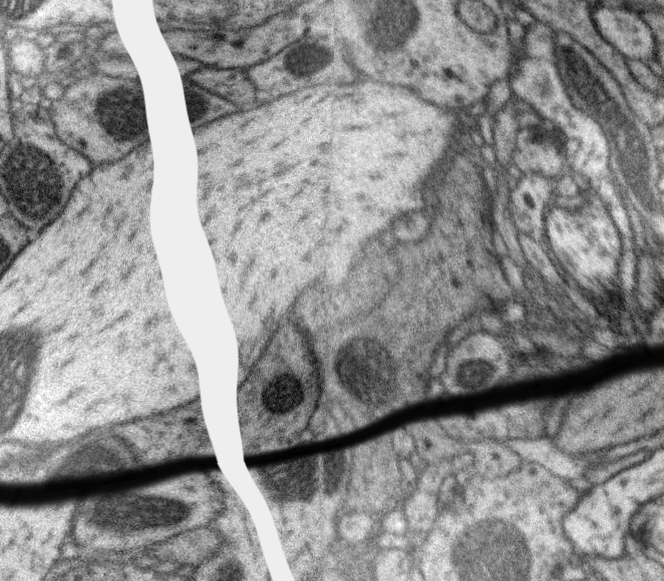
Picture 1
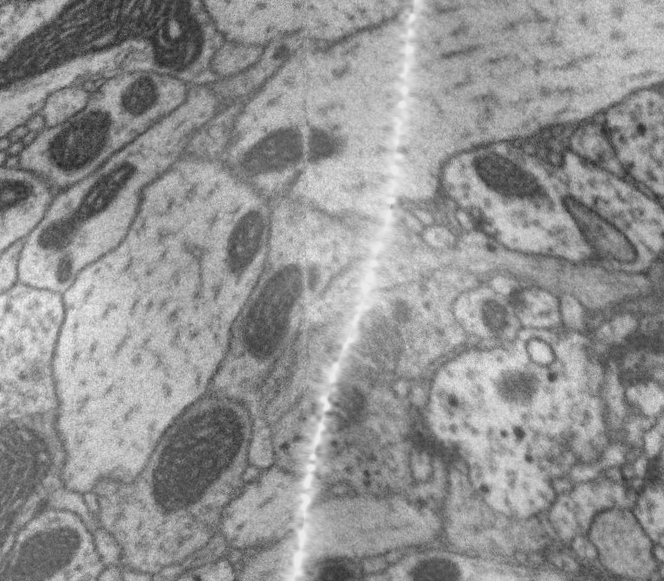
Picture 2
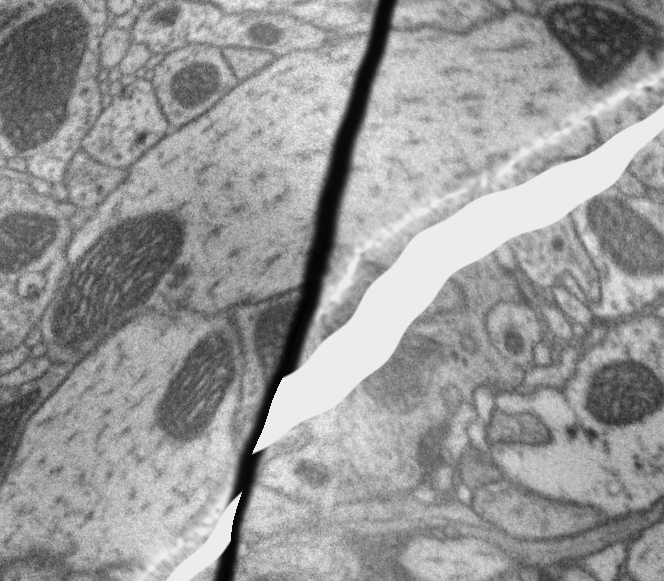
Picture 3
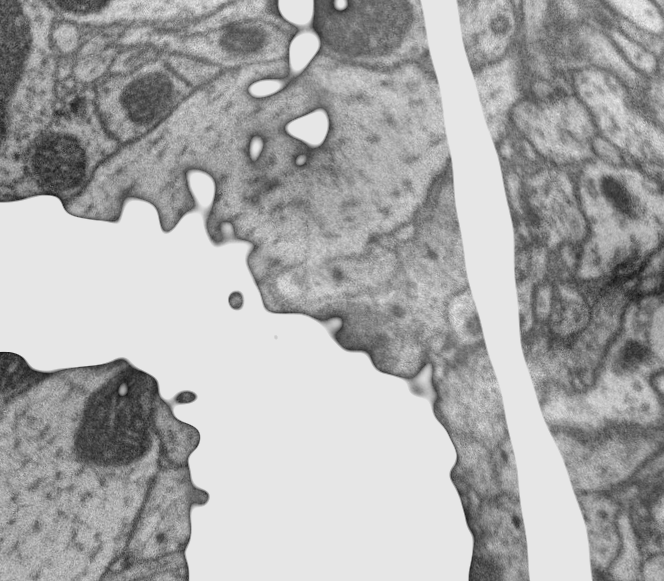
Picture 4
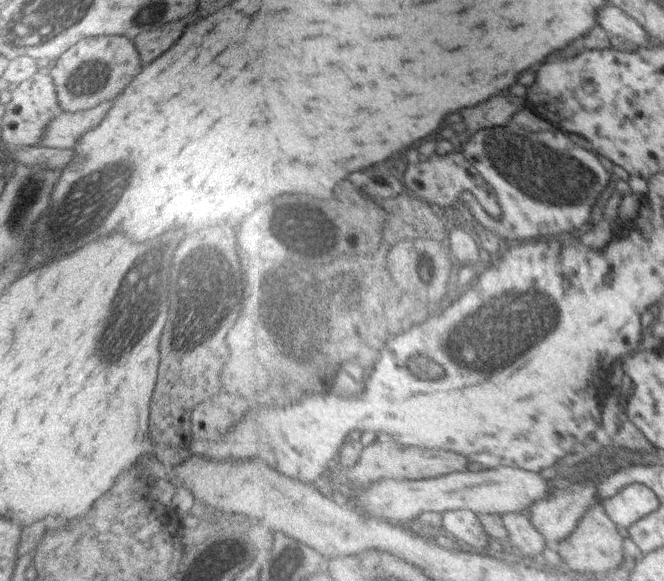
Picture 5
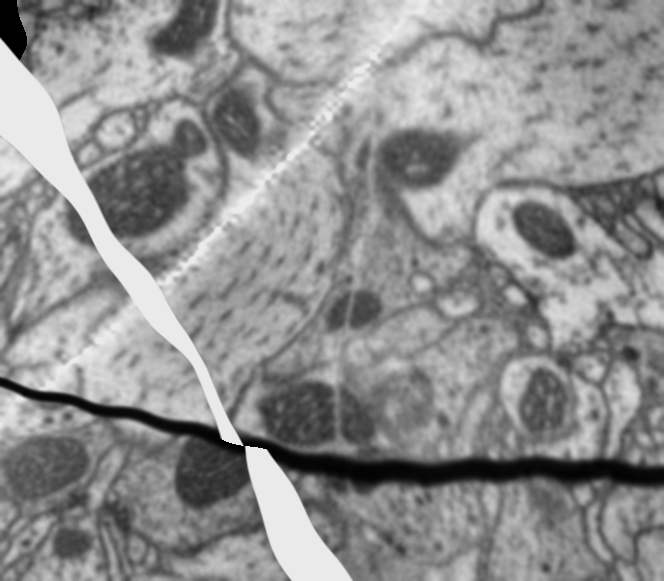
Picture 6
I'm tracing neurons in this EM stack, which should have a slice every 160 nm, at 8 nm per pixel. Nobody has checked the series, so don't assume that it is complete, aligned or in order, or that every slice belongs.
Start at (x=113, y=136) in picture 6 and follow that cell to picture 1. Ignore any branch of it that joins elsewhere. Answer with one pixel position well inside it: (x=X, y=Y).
(x=37, y=177)

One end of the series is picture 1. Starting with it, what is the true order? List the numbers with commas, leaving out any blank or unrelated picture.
1, 4, 3, 5, 2, 6

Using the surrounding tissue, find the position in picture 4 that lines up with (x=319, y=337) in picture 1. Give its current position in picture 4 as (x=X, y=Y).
(x=297, y=302)

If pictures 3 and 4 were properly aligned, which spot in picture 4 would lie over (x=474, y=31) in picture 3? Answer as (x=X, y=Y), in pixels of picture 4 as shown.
(x=478, y=25)

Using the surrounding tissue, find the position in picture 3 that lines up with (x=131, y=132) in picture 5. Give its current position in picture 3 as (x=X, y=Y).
(x=222, y=152)

